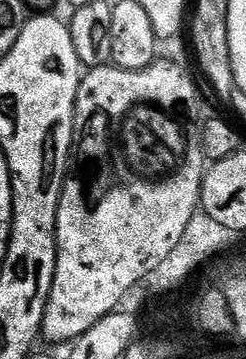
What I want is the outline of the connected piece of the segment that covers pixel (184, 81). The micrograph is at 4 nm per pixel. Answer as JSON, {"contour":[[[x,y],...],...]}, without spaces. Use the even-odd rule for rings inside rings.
{"contour":[[[158,59],[153,64],[142,69],[120,69],[118,65],[100,65],[97,69],[88,70],[81,78],[81,86],[77,92],[75,115],[73,116],[73,151],[71,164],[65,174],[65,185],[61,189],[61,202],[57,216],[57,266],[55,279],[51,287],[51,295],[47,299],[47,307],[43,315],[41,331],[44,340],[66,341],[72,343],[77,338],[99,323],[101,317],[116,310],[119,299],[123,299],[134,283],[139,283],[147,271],[155,271],[167,255],[171,255],[175,243],[183,239],[183,231],[187,231],[187,223],[199,211],[201,203],[201,184],[205,178],[207,158],[205,145],[201,141],[201,126],[203,112],[201,113],[201,97],[197,94],[197,85],[173,61]]]}

